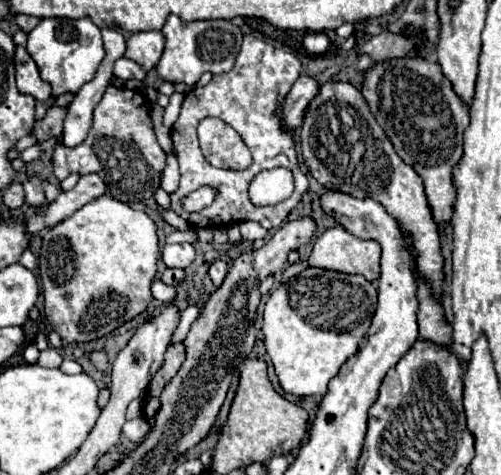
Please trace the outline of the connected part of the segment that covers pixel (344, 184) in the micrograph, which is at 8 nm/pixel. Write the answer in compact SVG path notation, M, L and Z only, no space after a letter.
M349 81L323 83L319 87L319 93L315 95L315 99L305 109L305 117L303 117L303 125L301 125L301 155L303 155L305 167L309 169L309 173L327 189L343 191L343 193L349 193L359 199L371 197L371 199L379 201L387 209L387 213L399 221L399 227L413 237L413 251L417 257L415 263L417 263L419 271L423 271L423 275L427 275L427 279L431 279L431 287L435 287L435 295L441 297L441 289L443 289L441 241L439 241L439 229L437 229L437 225L431 217L431 209L427 205L423 181L419 179L419 175L415 173L413 167L409 167L407 163L401 161L401 157L397 157L393 147L391 147L391 151L387 151L387 157L385 157L385 141L387 141L385 131L377 125L361 91L355 85L351 85Z

